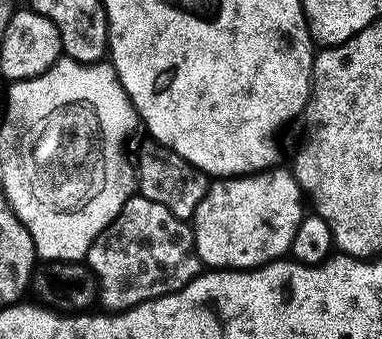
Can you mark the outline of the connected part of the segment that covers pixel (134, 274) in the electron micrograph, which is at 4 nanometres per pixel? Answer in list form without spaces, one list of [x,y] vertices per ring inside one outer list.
[[[140,196],[129,198],[119,216],[115,216],[109,227],[93,241],[87,255],[87,265],[97,278],[100,305],[105,305],[102,307],[109,312],[130,310],[132,306],[161,298],[164,294],[174,294],[195,280],[203,270],[201,257],[197,255],[193,243],[192,225],[186,219],[167,212],[163,204],[155,204],[155,200]]]

